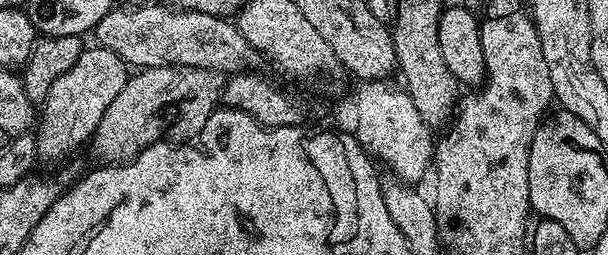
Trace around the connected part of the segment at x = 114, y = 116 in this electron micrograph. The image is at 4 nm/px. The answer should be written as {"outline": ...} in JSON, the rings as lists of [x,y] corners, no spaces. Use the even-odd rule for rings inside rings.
{"outline":[[[168,65],[168,66],[150,66],[148,68],[141,68],[139,71],[133,72],[129,76],[126,87],[122,87],[120,92],[114,99],[114,103],[110,103],[110,107],[106,107],[106,115],[102,115],[102,123],[98,123],[98,127],[94,131],[90,142],[90,150],[97,157],[97,162],[100,165],[123,165],[125,161],[132,161],[142,152],[146,147],[156,144],[165,136],[164,133],[168,129],[168,125],[172,125],[171,140],[176,143],[188,143],[193,139],[199,138],[202,127],[206,127],[206,119],[210,119],[210,115],[221,104],[221,97],[223,95],[224,84],[226,82],[225,74],[219,73],[216,70],[204,70],[202,67],[182,66],[182,65]]]}

